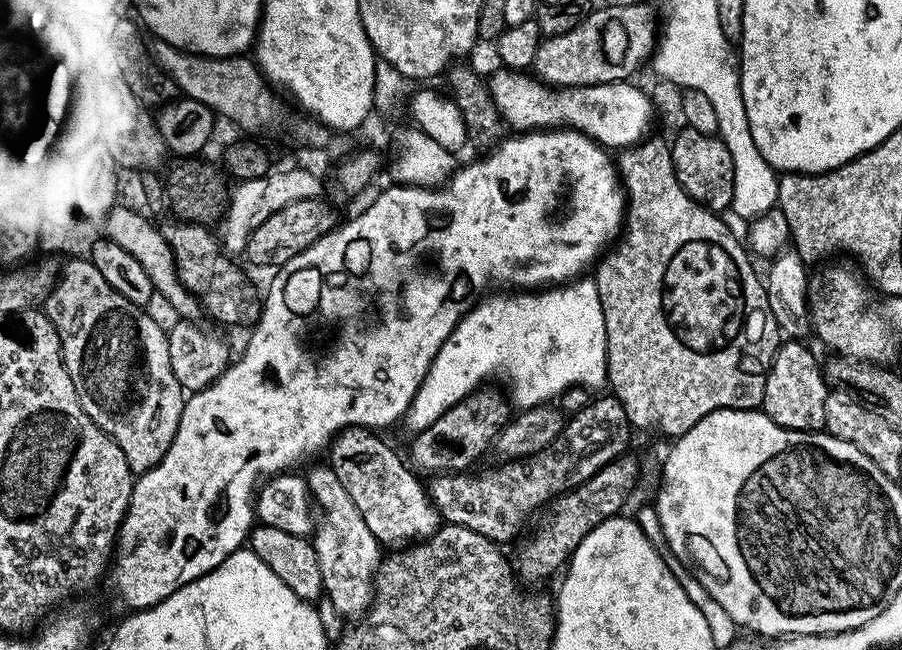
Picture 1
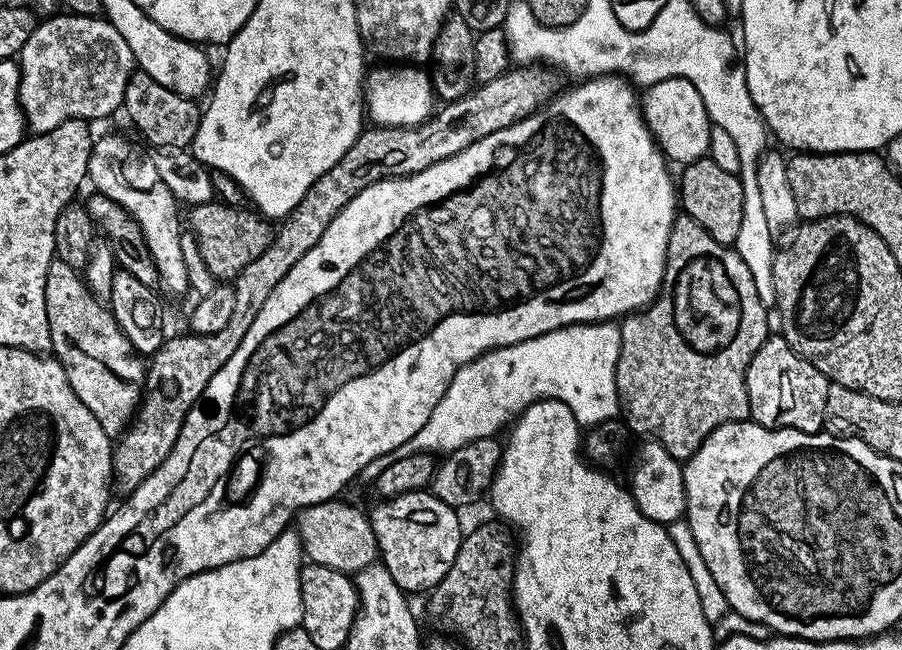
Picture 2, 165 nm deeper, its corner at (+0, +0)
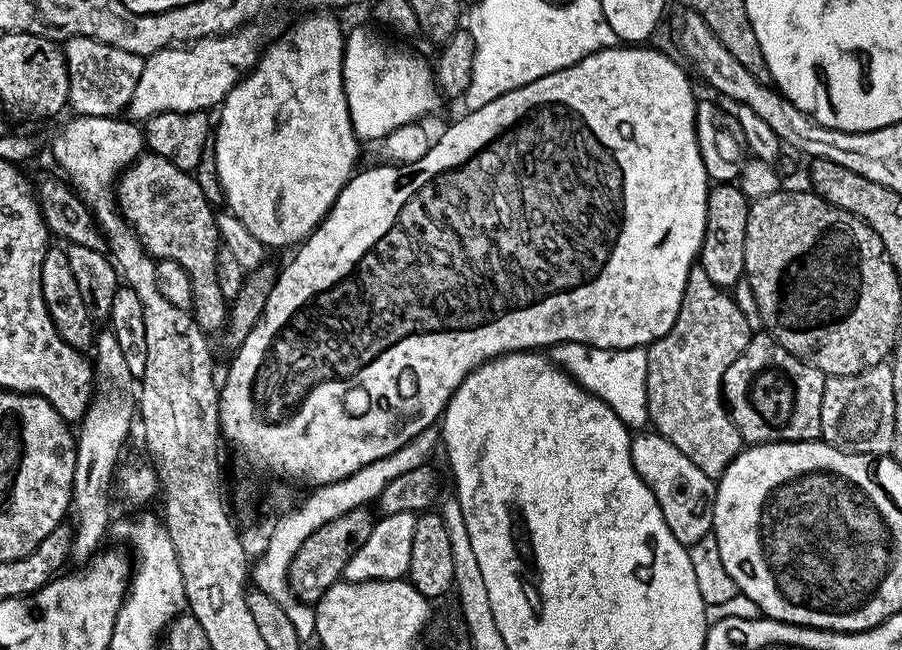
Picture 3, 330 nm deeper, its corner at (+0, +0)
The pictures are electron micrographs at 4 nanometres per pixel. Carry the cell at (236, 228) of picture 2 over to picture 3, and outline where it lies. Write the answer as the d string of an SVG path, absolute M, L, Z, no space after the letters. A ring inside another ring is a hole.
M140 156L118 177L118 211L149 256L160 262L173 260L188 275L188 284L192 287L190 311L200 329L205 334L213 334L227 325L230 301L218 287L216 253L222 243L216 228L217 213L208 205L208 196L196 178L161 156Z

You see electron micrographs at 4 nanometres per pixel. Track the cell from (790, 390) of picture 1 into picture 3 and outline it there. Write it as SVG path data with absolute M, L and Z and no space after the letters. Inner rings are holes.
M756 334L748 341L746 350L742 350L742 354L738 354L738 358L734 358L732 365L726 370L722 385L722 399L728 415L736 423L741 441L749 445L767 444L774 440L819 440L821 439L820 419L825 379L824 373L796 356L790 355L771 336Z

